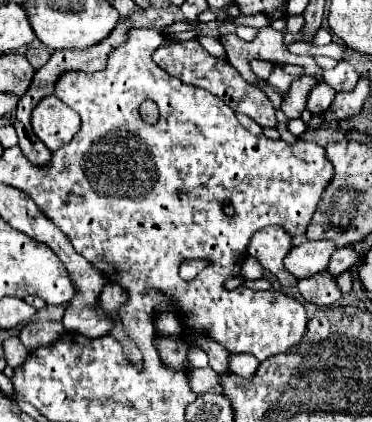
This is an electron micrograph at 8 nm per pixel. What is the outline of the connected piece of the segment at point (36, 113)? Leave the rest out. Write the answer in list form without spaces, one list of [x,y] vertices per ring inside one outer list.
[[[47,96],[39,106],[35,106],[31,114],[31,126],[39,140],[51,152],[55,152],[75,136],[81,126],[81,118],[59,98]]]

